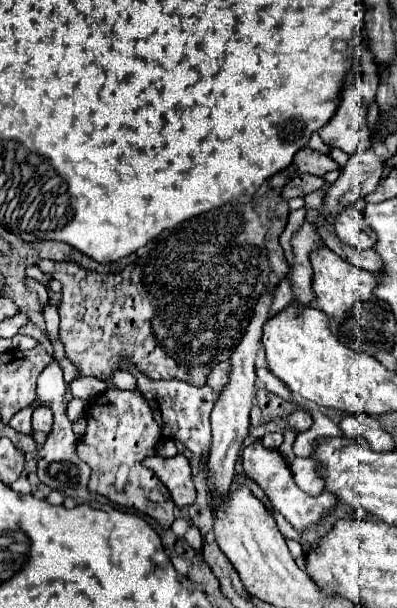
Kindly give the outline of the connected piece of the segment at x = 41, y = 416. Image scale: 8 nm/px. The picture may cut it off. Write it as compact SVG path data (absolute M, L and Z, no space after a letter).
M39 407L32 414L33 431L41 431L43 433L51 433L51 425L53 425L53 413L49 407Z

